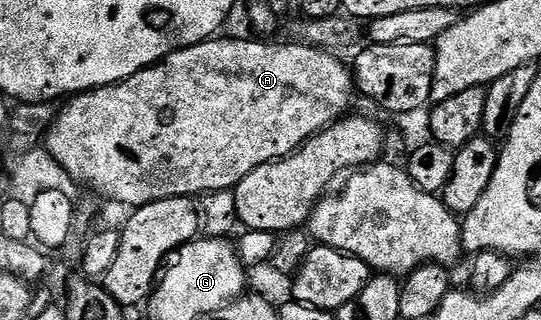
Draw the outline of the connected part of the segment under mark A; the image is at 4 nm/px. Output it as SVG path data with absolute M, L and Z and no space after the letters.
M212 38L201 42L200 44L194 44L188 48L182 48L179 52L169 54L164 60L159 61L157 64L152 64L150 68L141 70L137 74L133 74L127 80L121 81L119 84L107 84L104 88L96 88L90 92L82 94L76 94L66 101L67 104L64 108L58 109L55 120L52 122L50 131L45 136L45 148L50 152L53 159L56 159L61 167L72 176L74 183L81 186L81 184L88 184L97 195L103 196L107 200L116 200L117 202L129 202L132 206L140 208L142 204L152 204L158 200L164 200L165 198L177 198L178 196L190 196L192 198L202 197L204 194L217 191L225 191L227 189L234 189L235 185L240 184L241 181L247 177L248 174L253 171L257 166L267 164L270 160L280 160L282 156L289 156L291 153L296 152L306 140L310 140L312 136L316 136L318 132L323 131L324 128L328 128L330 124L335 123L336 120L342 120L348 115L349 109L347 107L351 104L351 92L353 93L353 72L350 67L347 68L338 60L338 55L332 54L330 51L311 47L309 45L298 44L296 42L287 42L289 44L271 44L275 42L264 42L259 38L250 38L251 40L219 40L220 38Z

